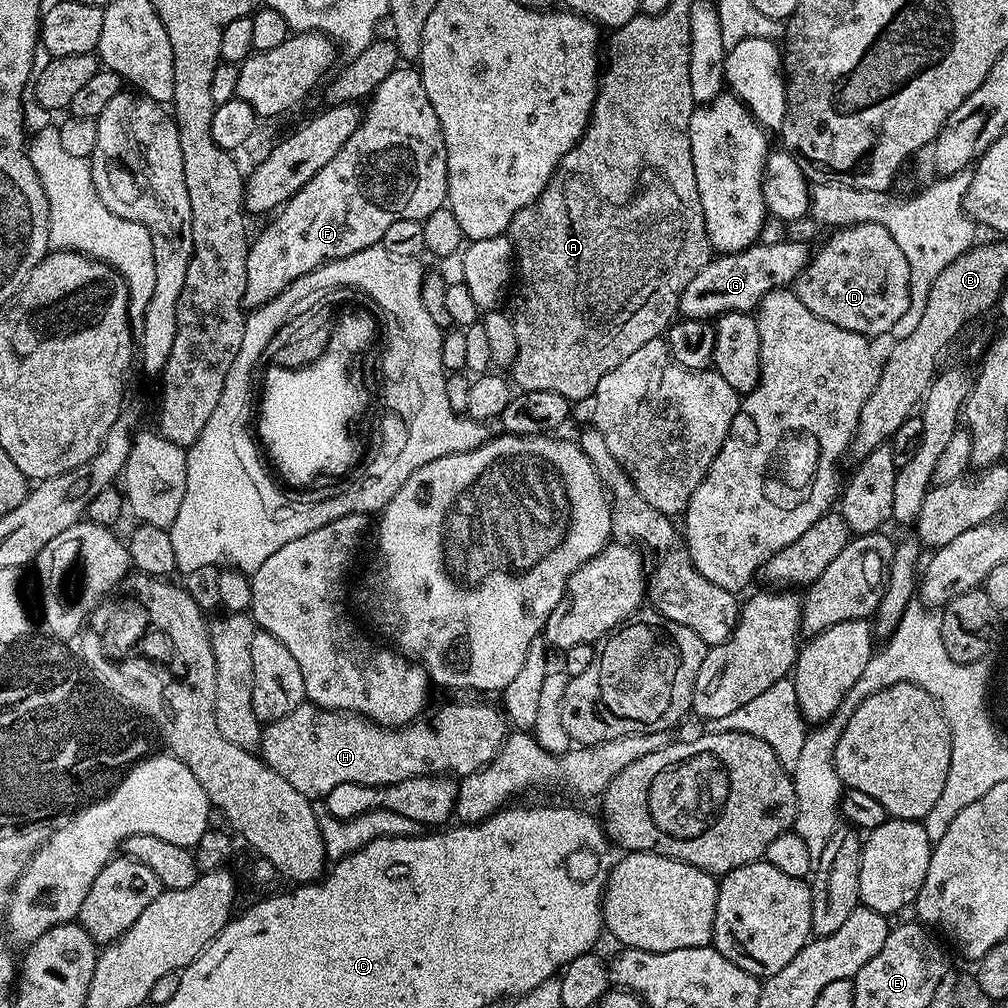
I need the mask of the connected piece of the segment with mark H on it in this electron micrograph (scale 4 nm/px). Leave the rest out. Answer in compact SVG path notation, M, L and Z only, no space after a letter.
M305 702L290 710L286 718L270 720L263 725L258 752L264 763L282 774L298 794L309 798L325 798L342 782L379 786L419 776L451 774L463 778L487 766L498 754L505 736L509 735L510 724L505 713L497 705L496 708L492 704L444 704L429 720L414 720L403 728L381 728L355 712L333 712L331 708L317 708L315 704Z

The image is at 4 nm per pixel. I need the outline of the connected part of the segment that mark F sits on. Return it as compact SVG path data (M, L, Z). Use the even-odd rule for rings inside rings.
M401 66L392 71L390 78L385 78L382 84L378 86L378 90L374 90L372 95L368 97L366 111L363 113L358 130L354 130L354 134L350 134L350 138L346 138L346 144L342 146L342 150L338 150L338 154L334 154L334 158L330 158L330 162L326 162L326 166L322 166L322 170L318 170L318 174L314 174L314 178L310 178L310 182L306 182L306 186L302 186L302 190L298 190L298 194L294 194L284 203L284 207L269 219L273 220L257 236L255 233L254 239L249 243L248 257L246 258L245 309L260 308L266 302L273 300L282 290L286 290L286 286L290 286L290 282L310 274L321 264L329 264L332 260L346 258L358 250L377 247L383 241L388 227L394 222L398 222L398 218L427 220L430 214L434 214L434 210L445 207L447 198L446 146L442 138L438 114L434 114L434 106L430 106L430 98L426 98L426 86L422 86L419 71L412 66Z

